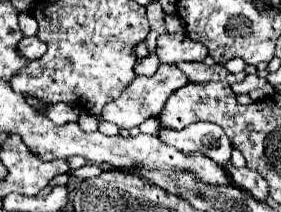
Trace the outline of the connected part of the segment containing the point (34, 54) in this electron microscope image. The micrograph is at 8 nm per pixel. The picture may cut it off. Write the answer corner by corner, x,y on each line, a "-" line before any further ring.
23,37
19,41
19,53
27,59
27,61
33,61
33,59
39,59
43,57
43,53
47,51
47,45
43,41
39,41
39,37

